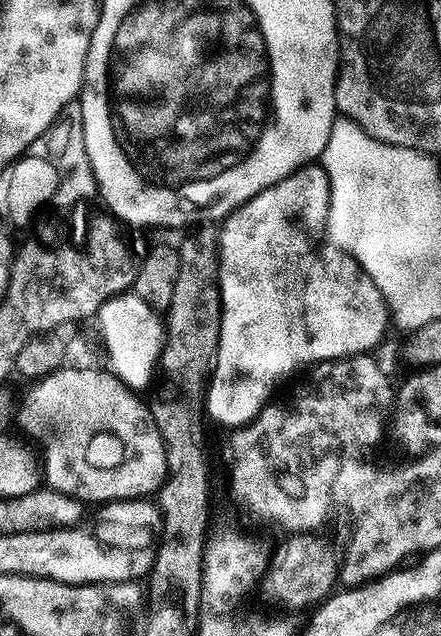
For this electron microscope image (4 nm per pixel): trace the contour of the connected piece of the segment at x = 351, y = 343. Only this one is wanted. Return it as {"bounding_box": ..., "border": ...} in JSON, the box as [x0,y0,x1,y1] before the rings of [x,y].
{"bounding_box":[208,162,390,430],"border":[[[313,162],[300,167],[296,171],[289,172],[286,178],[282,178],[274,186],[263,188],[258,194],[249,196],[241,208],[236,208],[230,215],[225,216],[222,221],[220,233],[220,337],[216,343],[216,355],[214,365],[216,369],[211,369],[212,385],[208,388],[208,416],[216,424],[221,424],[227,430],[235,430],[243,424],[249,424],[260,409],[273,399],[276,387],[291,374],[295,368],[300,368],[303,364],[315,366],[323,360],[340,360],[348,356],[356,356],[360,353],[371,353],[380,347],[382,341],[389,335],[390,313],[388,304],[382,298],[378,286],[358,266],[358,262],[350,254],[346,254],[337,244],[331,240],[320,236],[316,231],[323,229],[328,215],[328,202],[330,193],[328,191],[328,175],[326,170],[319,163]]]}

